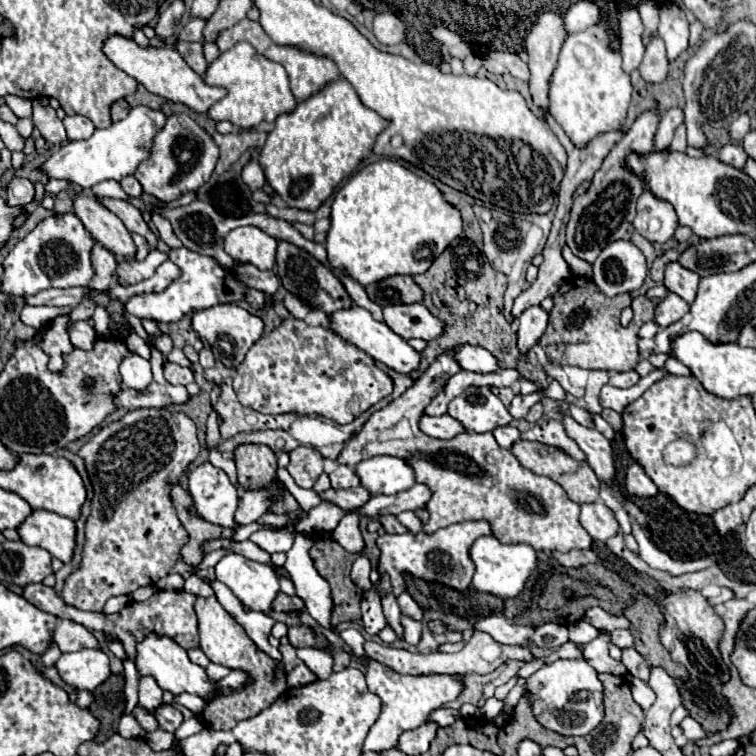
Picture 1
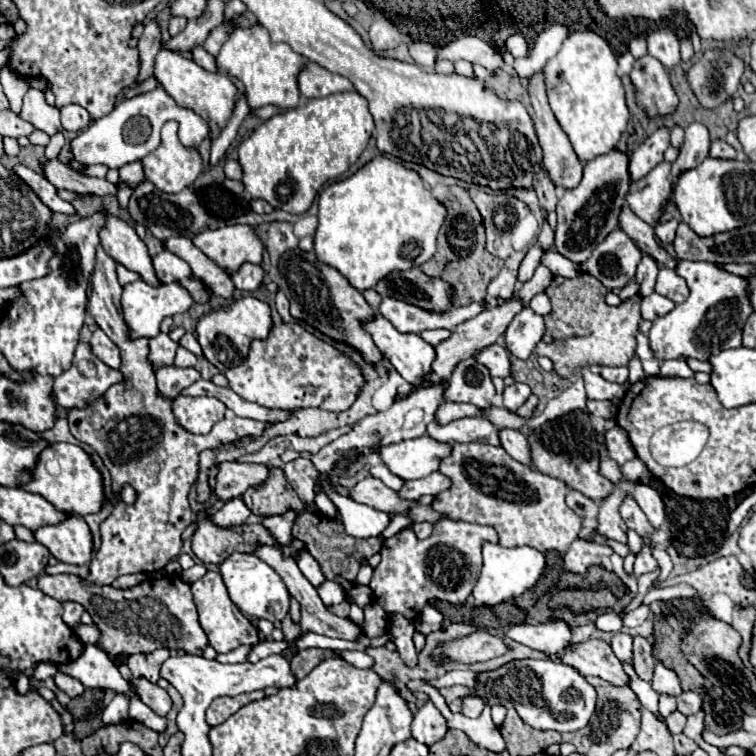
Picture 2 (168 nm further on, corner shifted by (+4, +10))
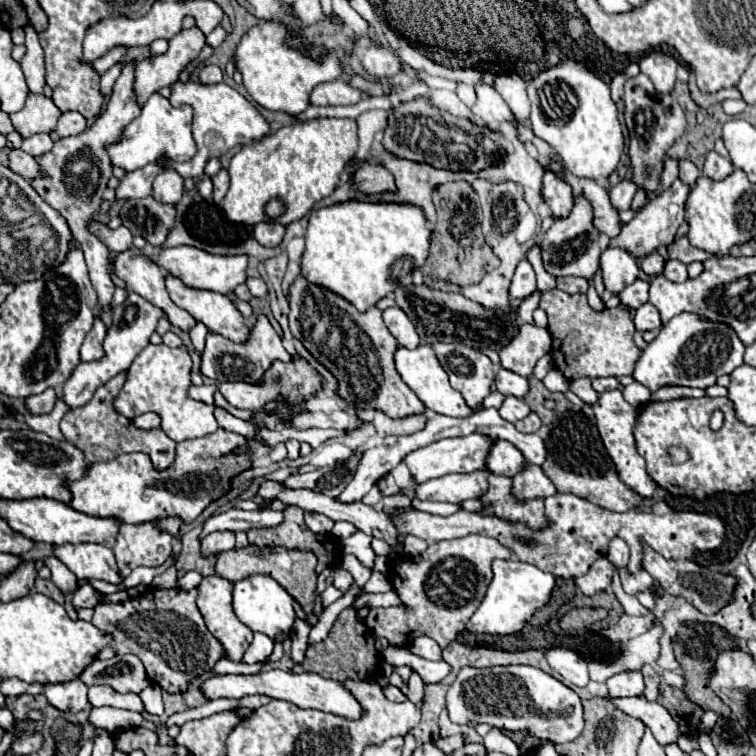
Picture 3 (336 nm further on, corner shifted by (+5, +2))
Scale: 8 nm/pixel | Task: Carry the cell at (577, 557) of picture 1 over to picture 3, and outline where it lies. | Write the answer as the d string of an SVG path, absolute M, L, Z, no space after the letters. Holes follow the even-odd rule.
M599 558L593 562L587 574L575 578L575 584L585 596L595 596L597 592L611 588L611 576L613 576L611 562L607 558Z

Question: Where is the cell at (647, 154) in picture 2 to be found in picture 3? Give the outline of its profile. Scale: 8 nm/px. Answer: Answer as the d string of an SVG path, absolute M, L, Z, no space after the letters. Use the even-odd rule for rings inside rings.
M623 180L621 184L617 184L611 192L609 192L609 198L611 198L611 206L615 206L615 210L623 212L631 206L631 200L637 192L637 186L631 182L631 180Z

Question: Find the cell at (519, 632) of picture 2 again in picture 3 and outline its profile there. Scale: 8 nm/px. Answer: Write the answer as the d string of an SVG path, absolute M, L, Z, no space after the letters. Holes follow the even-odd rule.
M549 648L549 650L545 650L545 656L547 656L547 662L551 664L551 668L555 668L573 686L577 686L577 688L587 686L587 682L589 682L587 662L583 662L583 658L579 658L573 650Z

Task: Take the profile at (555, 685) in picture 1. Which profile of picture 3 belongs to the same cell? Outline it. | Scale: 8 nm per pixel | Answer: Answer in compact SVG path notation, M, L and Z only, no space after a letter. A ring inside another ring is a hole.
M465 666L447 690L449 718L457 724L477 726L481 722L499 730L529 730L531 736L565 744L583 732L583 706L579 696L555 680L553 676L533 666Z

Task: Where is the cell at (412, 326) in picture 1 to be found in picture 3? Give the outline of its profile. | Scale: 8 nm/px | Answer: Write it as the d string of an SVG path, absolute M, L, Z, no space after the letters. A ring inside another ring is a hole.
M399 306L383 310L383 322L385 322L387 330L395 336L395 340L399 342L399 346L403 346L403 348L415 348L419 344L419 336L415 332L415 326L411 324L411 320L407 318L407 314Z

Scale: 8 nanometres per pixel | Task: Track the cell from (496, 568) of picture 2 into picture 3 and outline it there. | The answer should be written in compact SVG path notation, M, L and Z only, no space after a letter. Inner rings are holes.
M495 560L493 580L485 594L485 600L467 622L467 630L475 634L497 634L497 636L517 634L531 620L535 610L543 608L551 600L553 588L555 578L533 564L521 560Z

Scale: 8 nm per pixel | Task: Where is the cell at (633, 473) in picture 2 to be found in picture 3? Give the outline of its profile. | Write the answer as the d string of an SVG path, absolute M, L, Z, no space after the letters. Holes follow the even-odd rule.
M613 538L613 540L609 542L607 558L609 558L609 562L611 562L617 570L619 570L619 568L625 568L627 562L629 562L629 546L625 544L625 540Z

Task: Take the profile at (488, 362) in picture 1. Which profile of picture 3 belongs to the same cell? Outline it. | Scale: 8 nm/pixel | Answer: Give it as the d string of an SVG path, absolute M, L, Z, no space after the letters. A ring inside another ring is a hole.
M501 368L497 372L497 390L505 396L515 396L515 398L525 398L527 392L529 392L529 380L511 372L511 370L505 370Z

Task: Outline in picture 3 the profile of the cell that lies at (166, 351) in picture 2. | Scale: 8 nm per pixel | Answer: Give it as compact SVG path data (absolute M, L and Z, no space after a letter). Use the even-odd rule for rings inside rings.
M147 344L127 370L127 378L117 398L113 400L115 412L125 418L137 418L145 412L155 412L161 418L161 430L173 440L183 442L191 438L203 438L215 432L219 426L213 418L214 405L189 400L187 390L191 386L191 356L185 346L169 348L165 344Z

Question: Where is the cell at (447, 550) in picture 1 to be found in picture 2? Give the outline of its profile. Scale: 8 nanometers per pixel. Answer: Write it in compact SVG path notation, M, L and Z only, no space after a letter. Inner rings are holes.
M442 518L434 524L434 532L420 540L412 530L400 530L384 540L380 550L382 562L374 568L370 588L374 600L390 614L416 618L428 600L438 598L450 604L464 604L470 596L482 568L482 542L498 542L496 530L482 524Z

